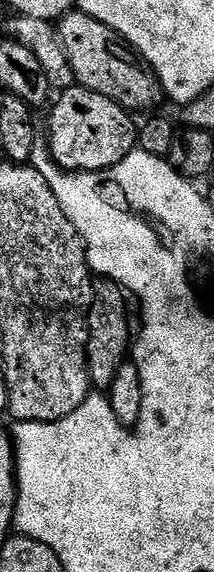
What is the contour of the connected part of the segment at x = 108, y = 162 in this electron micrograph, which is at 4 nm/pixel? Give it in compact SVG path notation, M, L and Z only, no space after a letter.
M73 87L65 89L51 106L52 114L48 117L47 152L61 169L70 173L104 173L112 169L119 161L129 160L137 148L137 122L132 122L133 114L122 108L114 99L106 99L106 95L98 95L89 89Z

